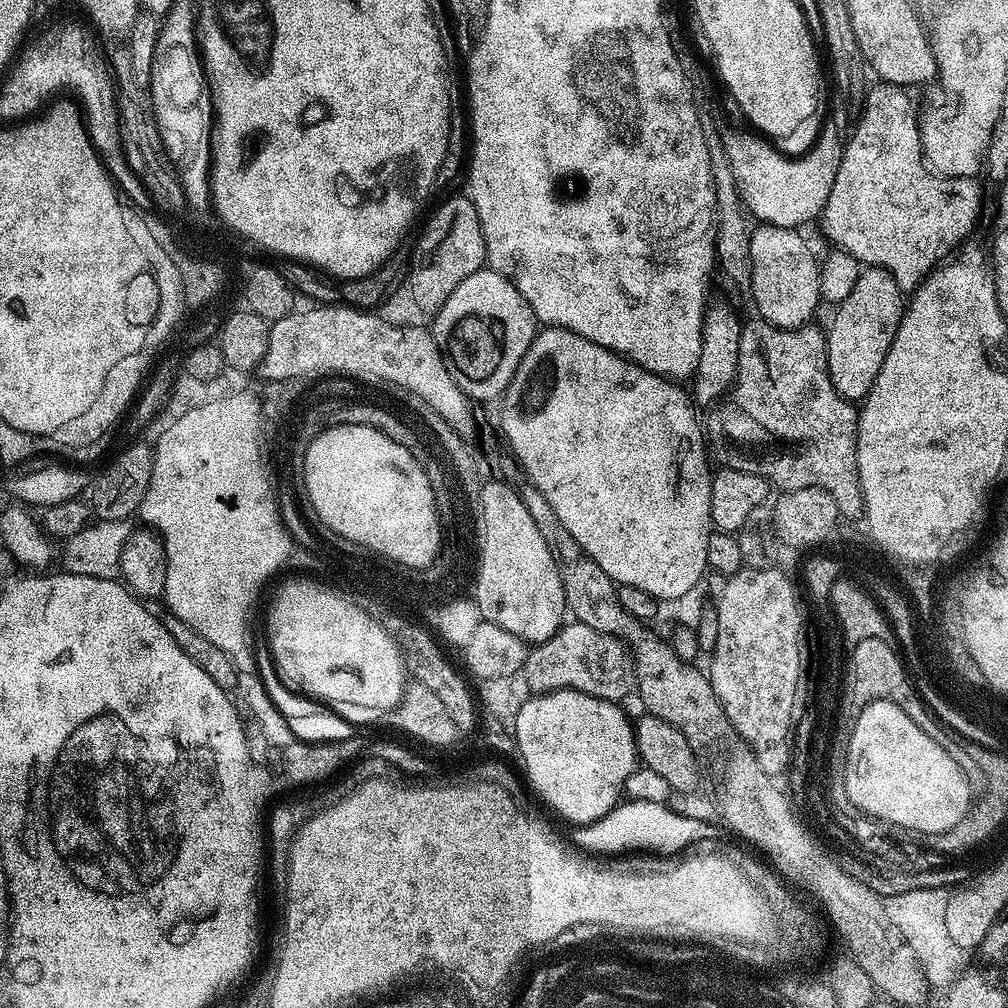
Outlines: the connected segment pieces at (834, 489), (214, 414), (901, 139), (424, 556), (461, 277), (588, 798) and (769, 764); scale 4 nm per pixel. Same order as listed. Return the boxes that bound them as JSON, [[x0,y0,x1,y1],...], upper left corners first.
[[706,318,864,517],[139,392,289,672],[818,82,980,294],[303,423,440,569],[406,194,488,314],[514,688,638,826],[706,567,802,774]]

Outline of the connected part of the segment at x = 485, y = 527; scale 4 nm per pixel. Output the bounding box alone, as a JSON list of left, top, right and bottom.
[474,483,565,646]

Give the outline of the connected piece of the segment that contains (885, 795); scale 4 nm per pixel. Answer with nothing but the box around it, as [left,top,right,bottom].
[845,700,974,832]

